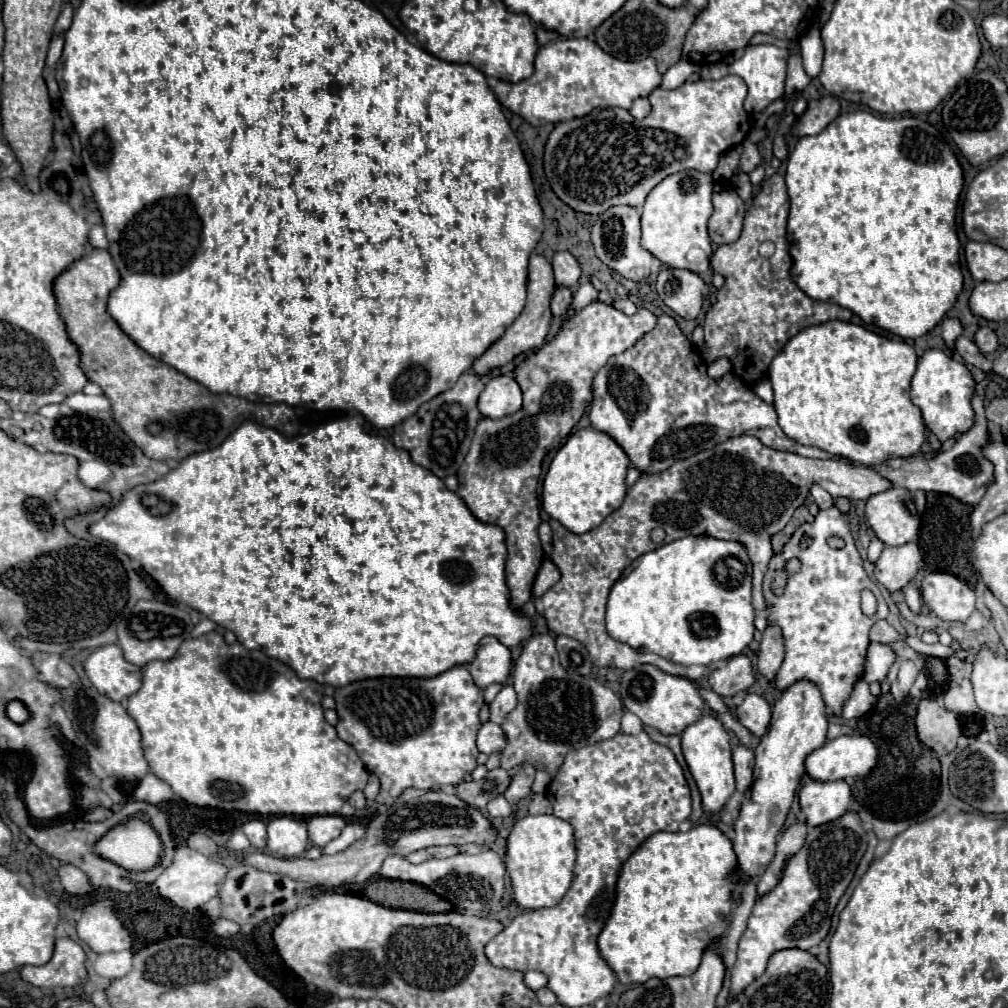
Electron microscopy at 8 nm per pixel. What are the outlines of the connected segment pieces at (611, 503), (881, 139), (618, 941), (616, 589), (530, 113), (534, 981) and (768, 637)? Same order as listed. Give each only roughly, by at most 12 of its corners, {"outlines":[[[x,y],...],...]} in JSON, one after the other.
{"outlines":[[[574,432],[552,458],[542,508],[586,534],[622,506],[628,456]],[[912,116],[788,156],[792,280],[897,339],[962,290],[962,168]],[[656,832],[598,950],[616,980],[688,976],[732,908],[732,842]],[[684,536],[610,590],[608,634],[680,666],[754,636],[738,542]],[[590,38],[552,40],[534,74],[496,82],[532,126],[630,108],[662,82]],[[524,972],[524,982],[532,990],[546,986],[542,972]],[[778,626],[762,632],[758,670],[772,680],[784,660]]]}

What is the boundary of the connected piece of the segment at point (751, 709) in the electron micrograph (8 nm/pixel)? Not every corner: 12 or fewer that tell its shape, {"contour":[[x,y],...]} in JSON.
{"contour":[[748,694],[736,708],[738,722],[758,738],[766,734],[768,702]]}

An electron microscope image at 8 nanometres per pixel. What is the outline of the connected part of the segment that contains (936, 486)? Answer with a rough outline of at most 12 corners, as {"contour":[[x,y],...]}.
{"contour":[[984,402],[974,428],[944,454],[876,466],[894,486],[976,506],[994,482],[982,454]]}

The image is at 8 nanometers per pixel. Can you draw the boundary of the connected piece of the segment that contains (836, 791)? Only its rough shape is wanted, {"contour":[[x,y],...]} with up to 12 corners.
{"contour":[[844,780],[808,782],[798,794],[806,824],[822,826],[848,810]]}

